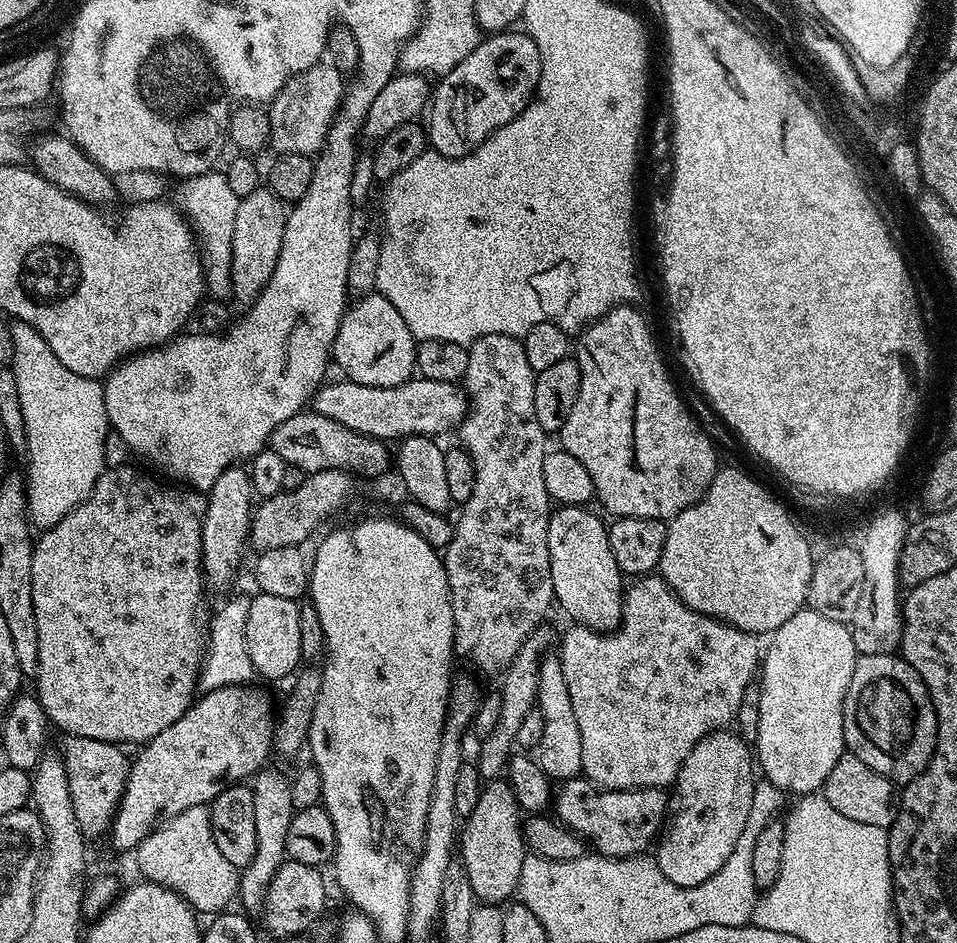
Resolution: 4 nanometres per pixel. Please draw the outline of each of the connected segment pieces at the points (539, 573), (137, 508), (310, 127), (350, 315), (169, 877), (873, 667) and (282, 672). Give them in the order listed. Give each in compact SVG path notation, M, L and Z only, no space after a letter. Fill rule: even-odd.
M486 334L480 336L468 348L468 365L462 381L462 387L470 401L470 407L463 420L460 421L458 435L459 443L470 454L474 462L474 494L459 509L460 517L454 520L454 535L448 547L443 549L442 559L448 589L452 595L452 609L454 610L454 642L452 643L455 655L464 660L469 660L474 667L486 675L492 676L503 673L504 669L512 663L512 659L518 654L518 650L526 642L529 634L536 631L545 623L544 615L548 607L553 607L552 575L550 574L550 550L548 549L548 518L550 515L550 499L547 494L545 479L542 474L543 458L546 453L546 433L542 426L538 426L538 418L534 414L534 382L536 373L533 372L530 362L526 362L526 350L523 339L507 336L506 334Z
M133 466L109 468L98 478L94 490L62 522L43 529L32 546L32 593L34 594L34 622L38 622L38 666L34 695L53 725L68 736L94 738L102 742L129 746L143 746L154 739L166 726L174 726L191 706L198 692L200 669L206 651L206 616L204 620L204 592L206 581L202 567L202 522L208 505L205 493L187 486L159 484L155 475L147 476Z
M321 62L293 76L276 99L267 105L268 121L272 131L270 148L273 153L302 154L315 157L326 142L326 134L336 117L344 97L346 76L333 64Z
M373 294L359 297L355 303L345 311L332 344L335 367L337 364L347 379L362 386L398 386L413 379L418 342L410 334L410 326L406 326L394 302L385 296Z
M190 806L190 810L182 810L174 818L170 818L154 834L150 834L134 849L136 864L145 881L149 884L162 884L165 888L173 888L196 909L197 913L212 912L219 914L229 907L231 900L237 899L240 891L240 872L218 851L218 842L214 842L212 833L212 814L205 806Z
M857 655L844 699L844 746L851 755L862 758L870 770L878 770L897 786L910 783L926 770L936 749L936 711L922 678L899 655Z
M260 592L248 602L246 614L246 654L250 654L253 673L268 680L291 677L301 667L300 604L290 598Z

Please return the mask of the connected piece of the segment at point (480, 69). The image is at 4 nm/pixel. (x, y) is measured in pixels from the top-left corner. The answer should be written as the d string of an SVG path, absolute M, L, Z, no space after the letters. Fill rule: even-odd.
M523 31L498 32L481 39L477 48L458 62L449 73L439 77L426 112L426 131L431 151L451 160L471 156L490 134L510 122L532 100L540 81L540 55L538 46Z

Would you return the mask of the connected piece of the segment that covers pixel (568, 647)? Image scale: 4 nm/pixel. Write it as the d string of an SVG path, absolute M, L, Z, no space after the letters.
M645 574L627 585L622 618L613 632L595 632L581 624L572 626L561 640L559 637L558 655L562 662L562 674L566 674L566 690L570 690L570 702L574 702L574 719L578 721L578 730L582 733L583 775L601 788L617 788L619 792L629 792L631 788L667 789L675 785L678 770L682 762L686 762L694 746L698 746L702 738L712 732L727 729L735 721L738 706L742 706L742 694L746 694L746 686L757 679L758 669L762 664L762 644L756 640L759 639L751 632L738 630L698 610L690 610L690 606L686 606L676 597L674 590L659 574Z

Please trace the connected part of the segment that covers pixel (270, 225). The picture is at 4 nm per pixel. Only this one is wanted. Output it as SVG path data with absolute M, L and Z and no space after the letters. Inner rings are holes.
M267 186L256 188L250 194L239 197L234 214L234 230L232 231L232 290L231 295L243 306L251 306L260 297L260 291L270 282L270 274L274 274L274 266L278 266L278 254L282 251L282 234L286 234L286 218L288 208L285 201L277 198Z

